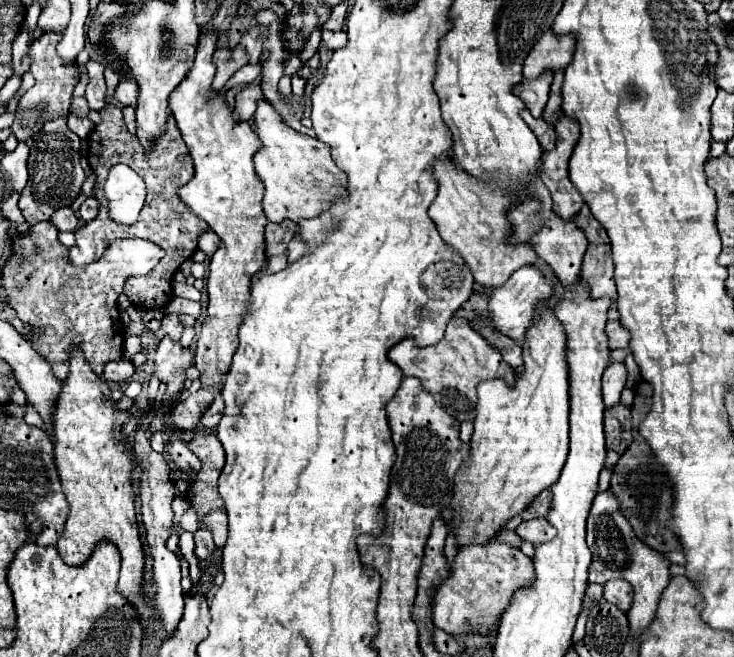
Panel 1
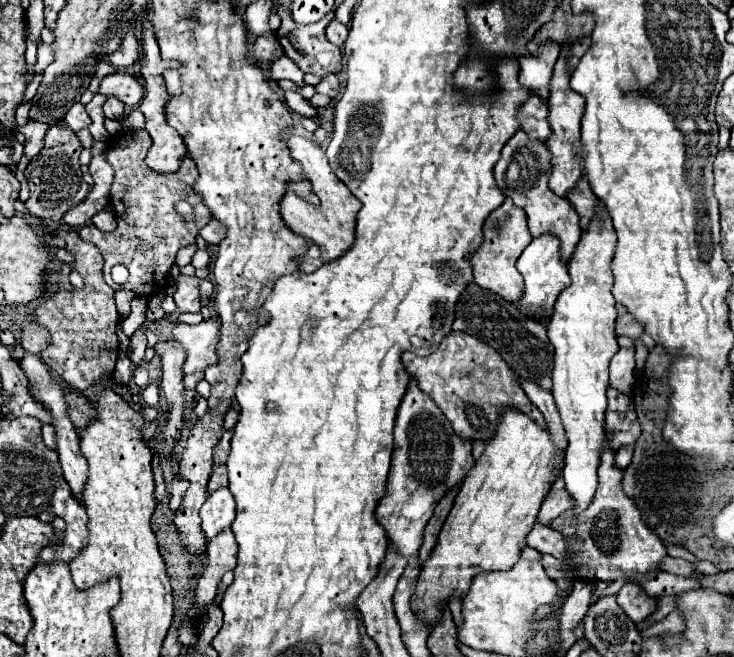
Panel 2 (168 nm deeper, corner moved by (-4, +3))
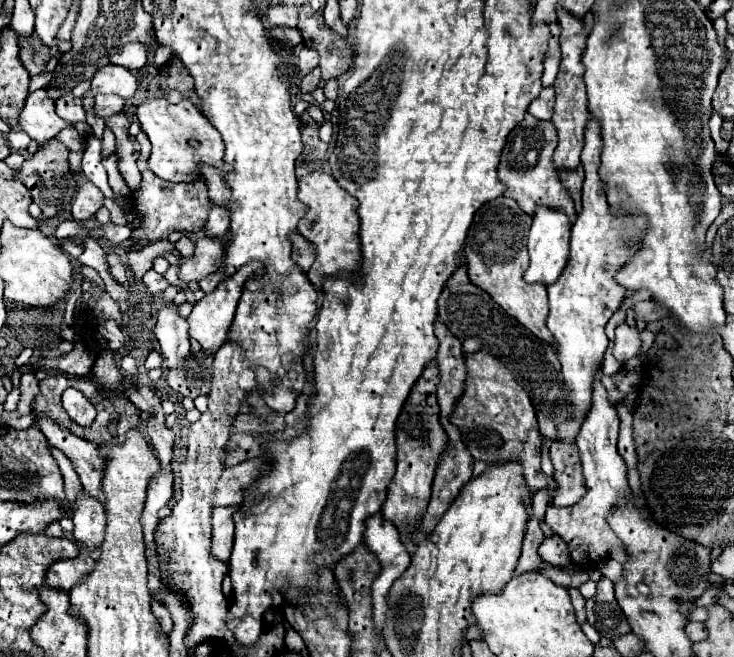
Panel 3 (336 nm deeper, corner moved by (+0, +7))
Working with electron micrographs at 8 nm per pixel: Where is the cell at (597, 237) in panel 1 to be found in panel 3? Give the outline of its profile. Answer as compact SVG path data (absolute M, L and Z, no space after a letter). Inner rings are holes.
M582 166L576 168L576 170L570 170L570 172L560 172L560 182L562 186L570 192L574 204L576 204L576 212L580 212L582 208L582 202L580 202L580 192L582 192L582 182L584 182L584 170Z

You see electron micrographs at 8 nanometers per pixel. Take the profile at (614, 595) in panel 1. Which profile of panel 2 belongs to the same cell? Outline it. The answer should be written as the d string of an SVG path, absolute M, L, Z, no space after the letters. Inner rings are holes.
M626 584L618 592L618 604L620 604L620 608L636 624L640 624L648 616L652 616L657 608L657 603L657 598L648 596L638 584Z

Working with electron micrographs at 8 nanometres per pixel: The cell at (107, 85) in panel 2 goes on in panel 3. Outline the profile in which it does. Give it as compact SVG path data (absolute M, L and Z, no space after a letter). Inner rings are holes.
M108 64L106 68L98 70L92 78L92 92L94 94L116 94L122 98L132 98L138 90L136 76L124 68Z

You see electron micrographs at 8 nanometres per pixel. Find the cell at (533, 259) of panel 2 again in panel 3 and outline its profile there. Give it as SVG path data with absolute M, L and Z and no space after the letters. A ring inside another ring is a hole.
M538 208L536 214L534 214L534 222L532 222L532 228L530 228L530 234L528 234L528 254L530 254L530 266L528 270L524 272L524 280L534 284L534 282L540 282L544 286L550 286L554 284L566 262L568 262L568 246L570 244L570 224L568 224L568 218L564 212L560 210L550 210L550 208Z

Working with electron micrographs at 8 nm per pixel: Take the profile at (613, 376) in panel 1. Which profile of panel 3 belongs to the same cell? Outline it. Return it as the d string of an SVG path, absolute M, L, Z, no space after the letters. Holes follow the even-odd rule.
M620 324L616 328L616 340L614 340L614 348L612 354L614 358L624 364L630 356L636 356L640 350L640 336L636 328L630 328L628 324Z

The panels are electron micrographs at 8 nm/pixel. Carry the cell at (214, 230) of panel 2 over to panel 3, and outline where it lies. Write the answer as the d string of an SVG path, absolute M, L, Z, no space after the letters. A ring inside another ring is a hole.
M212 206L204 226L204 234L208 238L224 238L228 232L228 222L230 222L230 212L224 210L222 206Z

